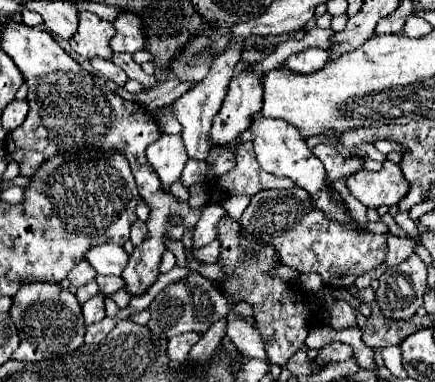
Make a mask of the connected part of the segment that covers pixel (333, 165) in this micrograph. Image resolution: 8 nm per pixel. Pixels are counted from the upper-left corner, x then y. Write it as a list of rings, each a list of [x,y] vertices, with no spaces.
[[[316,145],[314,149],[314,155],[324,163],[326,167],[326,175],[328,179],[336,181],[340,177],[350,177],[352,173],[360,171],[362,165],[364,165],[364,159],[362,157],[342,157],[334,147],[330,145]]]

